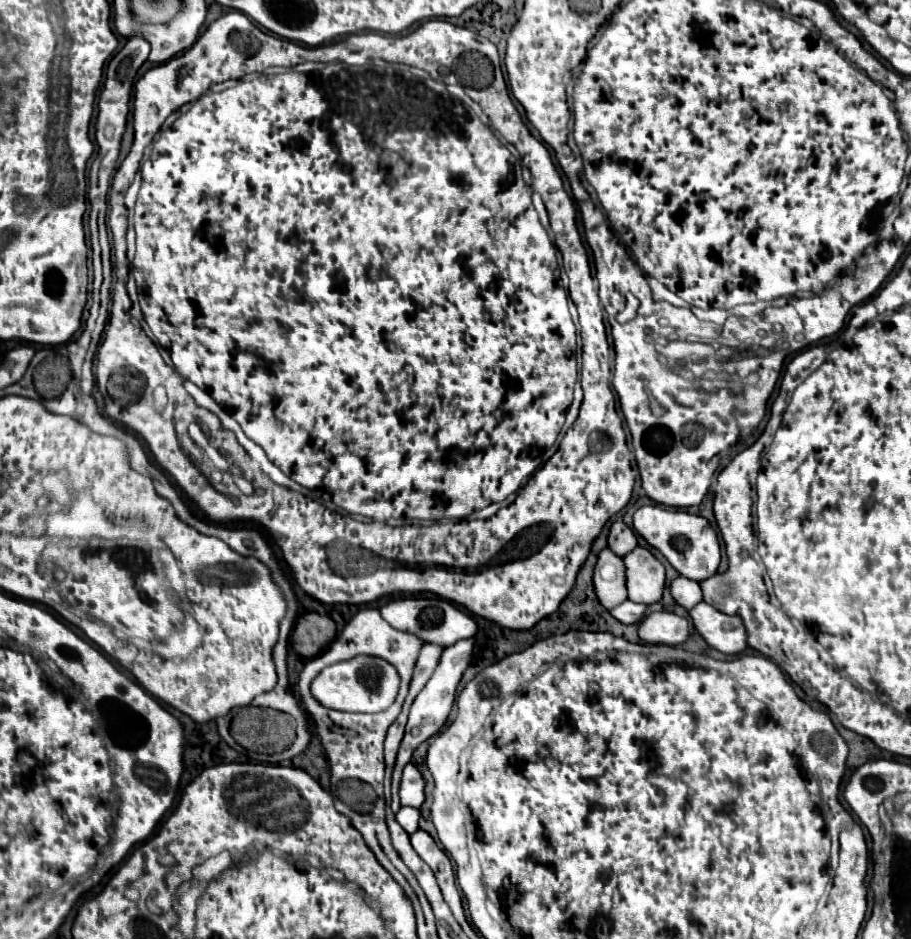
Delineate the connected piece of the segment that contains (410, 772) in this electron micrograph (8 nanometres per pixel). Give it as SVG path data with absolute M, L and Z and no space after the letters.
M407 764L403 770L399 796L401 796L401 806L411 806L411 808L421 808L425 800L425 780L413 764Z

